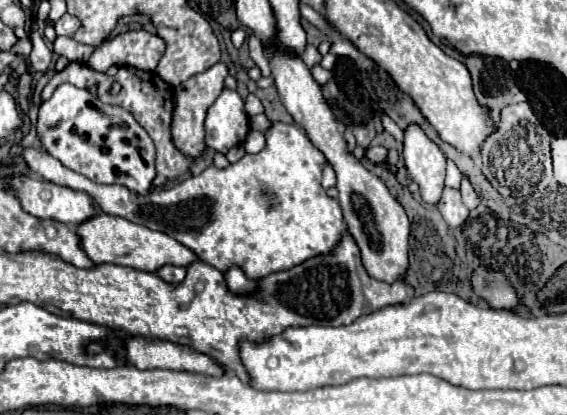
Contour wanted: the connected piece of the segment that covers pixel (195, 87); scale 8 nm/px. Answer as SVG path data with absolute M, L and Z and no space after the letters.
M224 62L214 64L212 68L192 76L178 88L174 88L174 116L172 116L172 138L180 152L184 152L190 158L198 158L200 152L206 148L204 144L204 118L208 106L220 96L224 90L224 78L228 76L228 68Z

